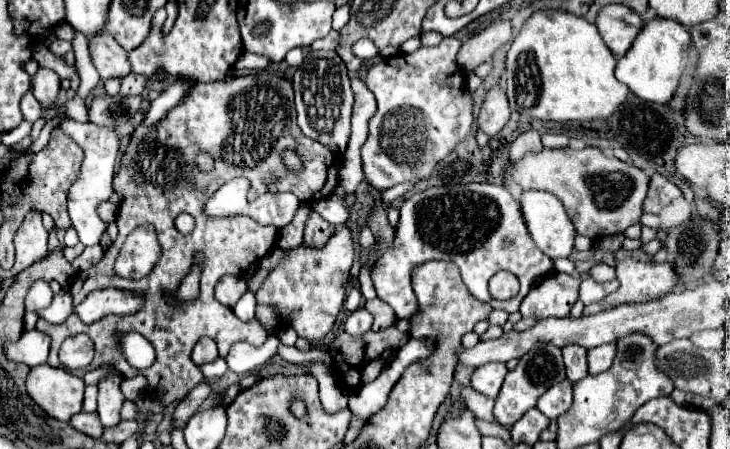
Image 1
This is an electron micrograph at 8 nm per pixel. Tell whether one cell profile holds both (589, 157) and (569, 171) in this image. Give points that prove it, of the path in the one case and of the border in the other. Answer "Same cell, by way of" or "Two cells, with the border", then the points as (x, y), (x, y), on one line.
Same cell, by way of (574, 158)

